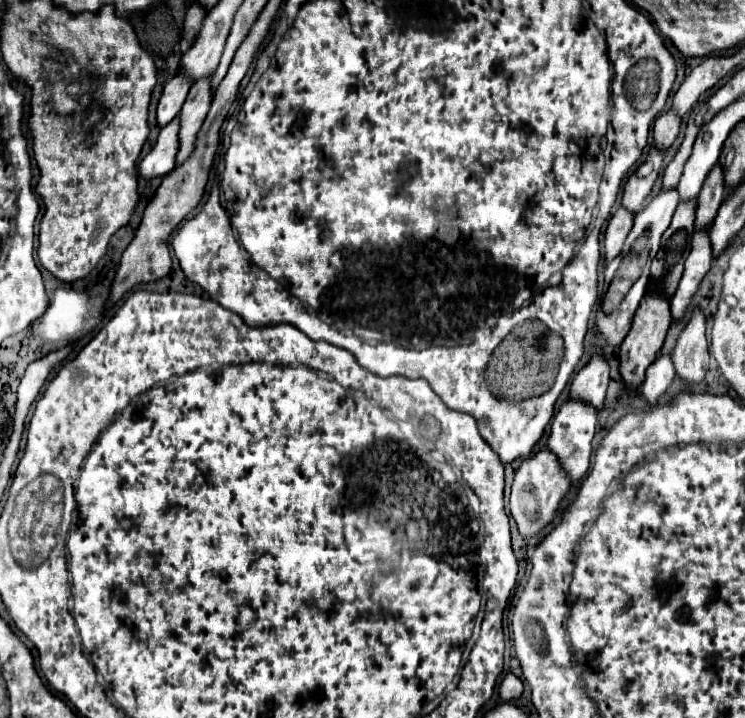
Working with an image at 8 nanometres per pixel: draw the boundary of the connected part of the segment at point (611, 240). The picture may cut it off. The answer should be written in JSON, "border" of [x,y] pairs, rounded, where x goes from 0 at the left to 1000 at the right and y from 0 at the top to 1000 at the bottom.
{"border":[[[828,290],[823,304],[817,306],[817,315],[815,315],[815,323],[812,323],[812,357],[815,357],[815,365],[823,362],[826,357],[831,357],[847,315],[850,315],[850,295],[844,295],[842,290]]]}

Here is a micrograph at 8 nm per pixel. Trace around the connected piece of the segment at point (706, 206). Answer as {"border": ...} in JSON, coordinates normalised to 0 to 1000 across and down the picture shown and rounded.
{"border":[[[960,228],[960,234],[952,240],[952,245],[944,253],[944,262],[936,276],[936,306],[933,318],[949,318],[957,312],[960,295],[973,273],[973,253],[970,253],[970,234],[968,228]]]}

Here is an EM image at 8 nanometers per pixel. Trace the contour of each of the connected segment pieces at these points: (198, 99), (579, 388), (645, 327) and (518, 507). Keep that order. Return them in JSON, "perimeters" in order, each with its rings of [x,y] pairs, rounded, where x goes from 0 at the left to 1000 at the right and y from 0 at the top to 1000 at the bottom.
{"perimeters":[[[[286,103],[264,111],[256,120],[254,134],[243,150],[243,209],[238,217],[238,228],[243,228],[254,217],[254,209],[259,206],[262,187],[278,162],[278,153],[281,153],[283,139],[286,139],[283,111],[286,111]]],[[[804,490],[772,521],[766,532],[766,552],[799,563],[801,571],[809,568],[812,546],[817,535],[817,501]]],[[[868,407],[863,412],[855,435],[852,435],[847,462],[834,476],[834,493],[831,493],[834,510],[831,510],[831,518],[834,518],[834,526],[842,532],[844,540],[858,543],[860,532],[866,529],[866,515],[879,501],[879,496],[885,493],[901,448],[903,448],[903,443],[901,443],[901,435],[898,435],[898,415],[890,412],[890,407]]],[[[729,621],[718,635],[710,635],[699,643],[697,655],[691,657],[686,699],[683,699],[686,719],[691,721],[699,747],[713,749],[742,724],[745,710],[750,708],[756,691],[764,682],[764,674],[766,674],[764,660],[756,655],[756,649],[750,646],[750,638],[737,627],[737,621]]]]}

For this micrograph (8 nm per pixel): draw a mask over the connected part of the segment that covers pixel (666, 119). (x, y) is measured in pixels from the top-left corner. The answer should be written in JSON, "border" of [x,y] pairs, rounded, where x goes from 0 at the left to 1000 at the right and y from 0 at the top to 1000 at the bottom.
{"border":[[[898,150],[895,156],[890,156],[887,162],[879,164],[879,173],[877,173],[877,195],[885,206],[895,209],[909,187],[911,187],[911,175],[914,175],[914,164],[906,159],[903,150]]]}

